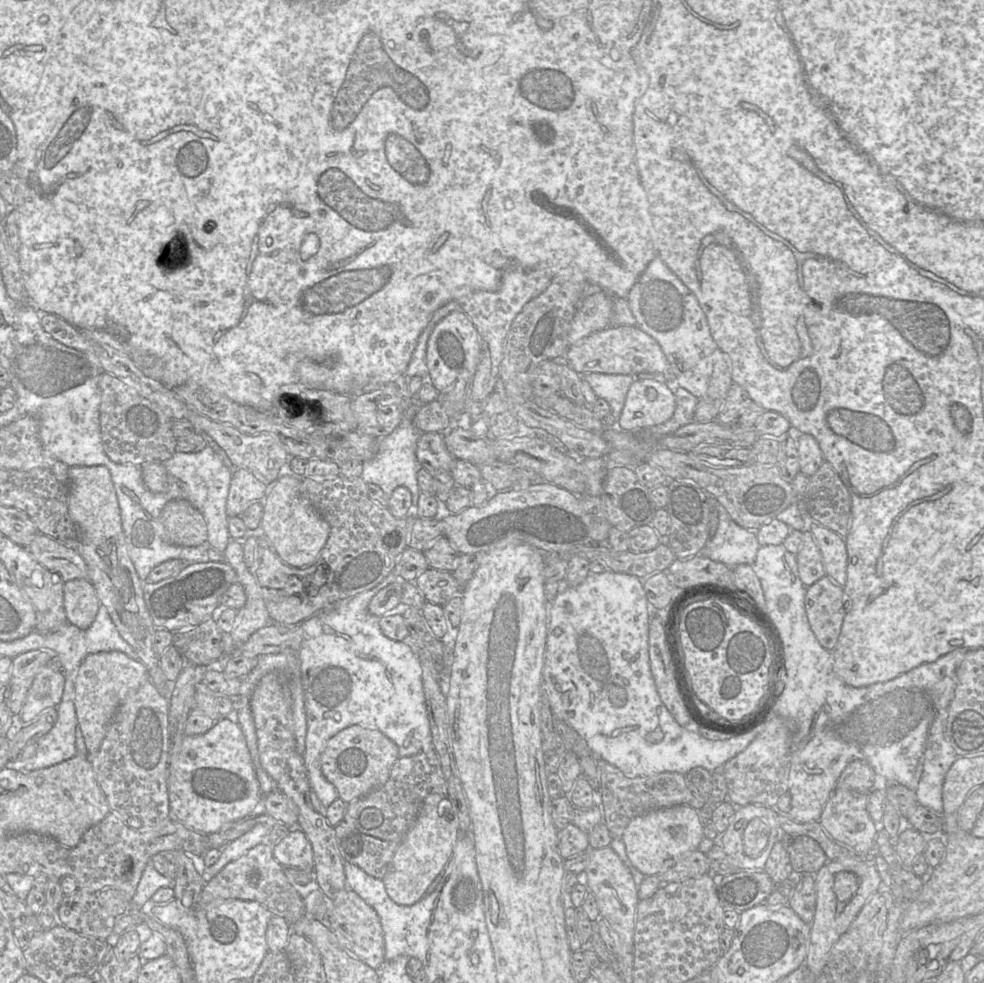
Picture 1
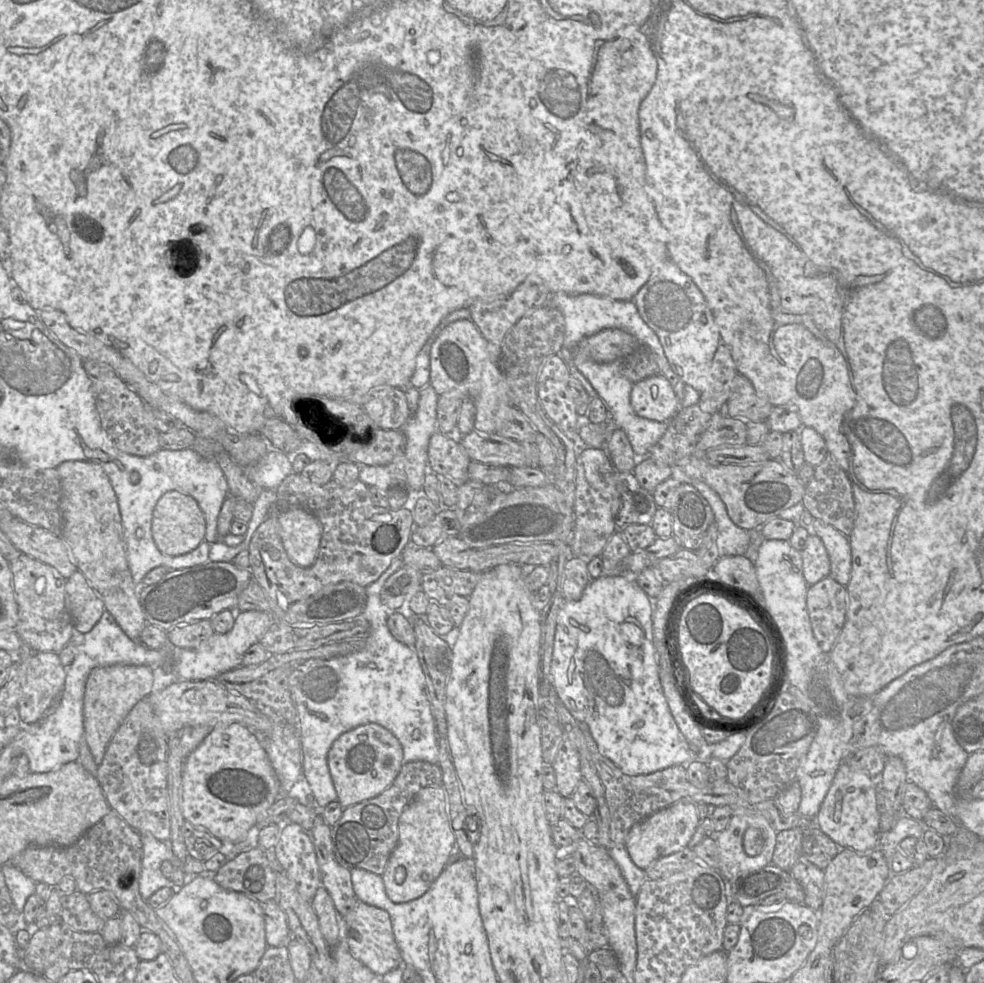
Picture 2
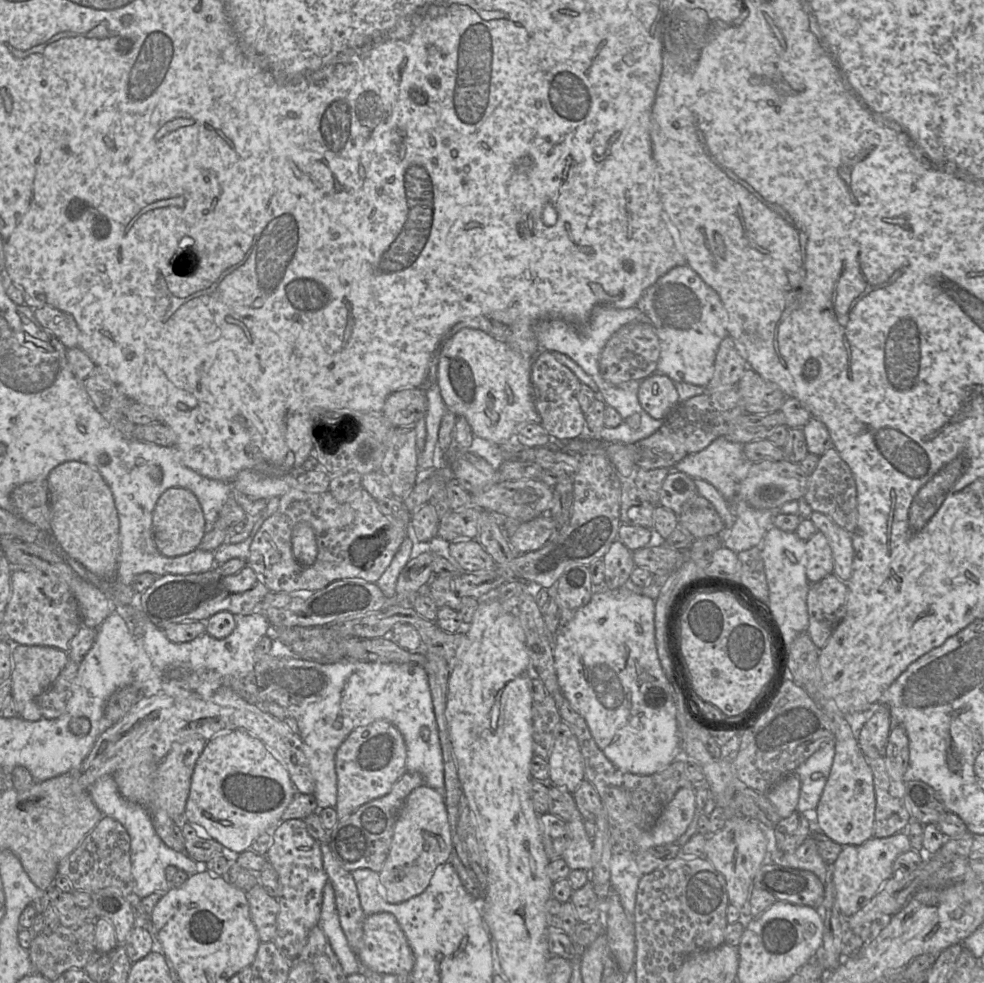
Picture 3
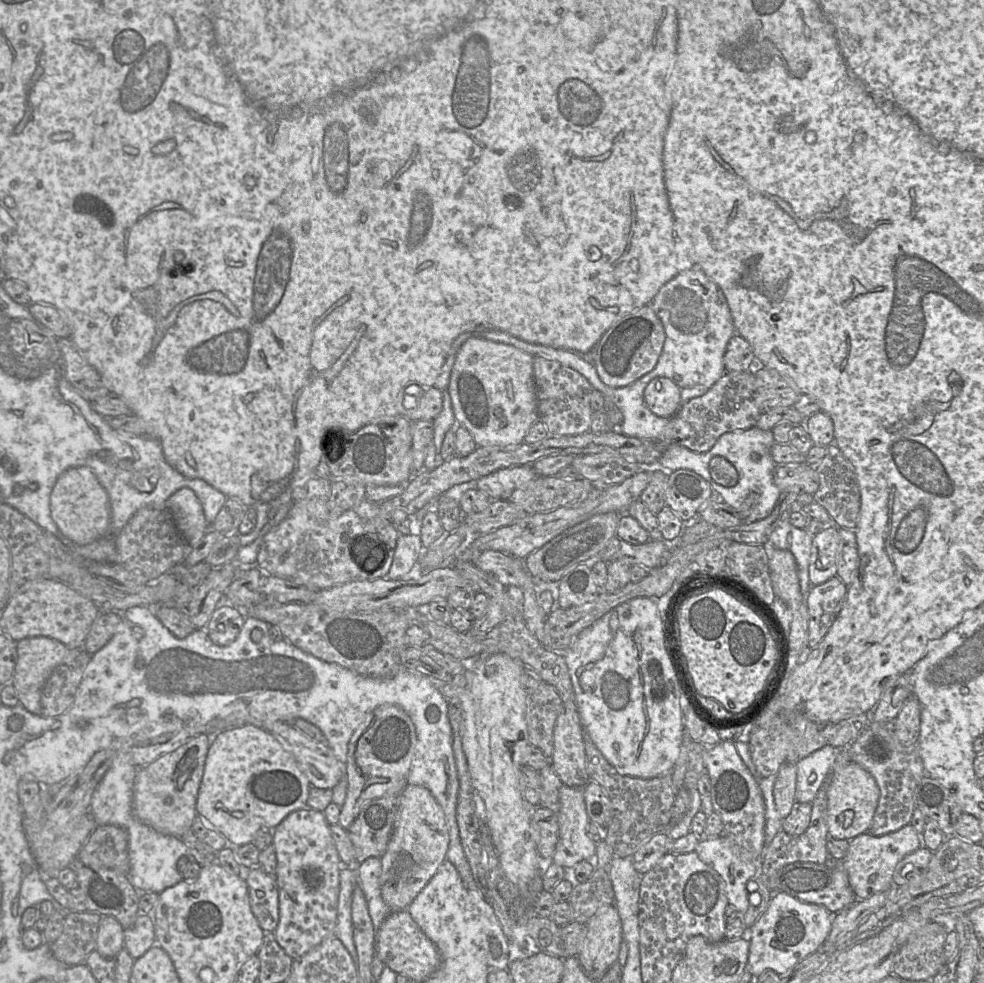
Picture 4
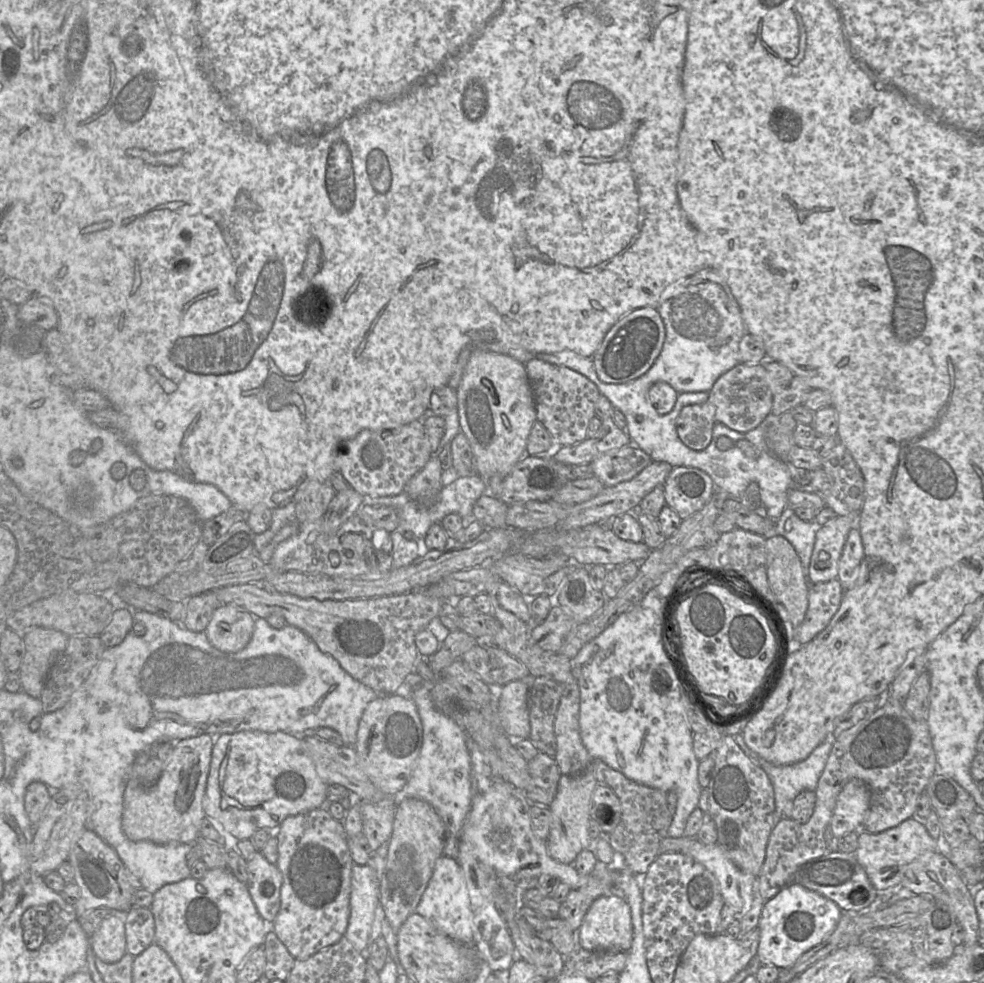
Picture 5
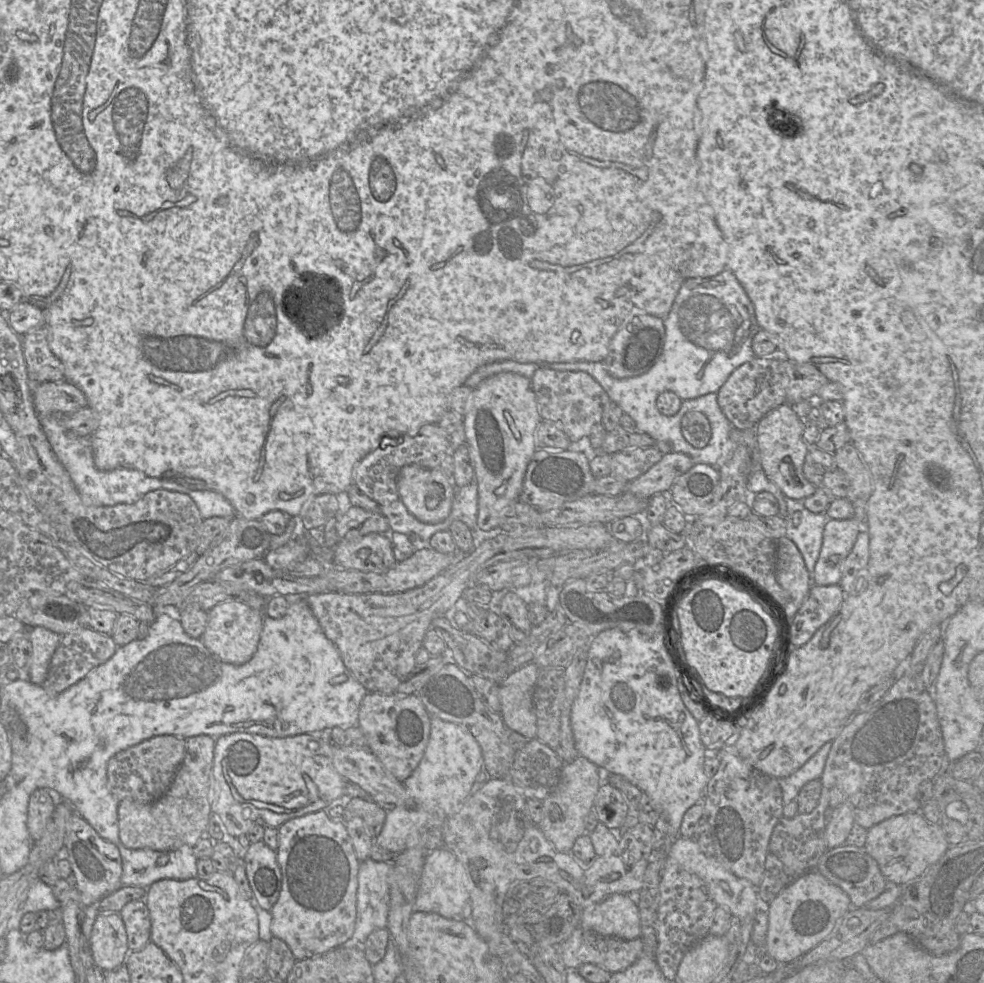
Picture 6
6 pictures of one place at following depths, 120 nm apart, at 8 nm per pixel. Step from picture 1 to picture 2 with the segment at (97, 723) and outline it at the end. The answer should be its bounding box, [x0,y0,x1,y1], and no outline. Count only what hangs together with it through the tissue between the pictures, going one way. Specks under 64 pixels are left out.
[83,664,152,765]

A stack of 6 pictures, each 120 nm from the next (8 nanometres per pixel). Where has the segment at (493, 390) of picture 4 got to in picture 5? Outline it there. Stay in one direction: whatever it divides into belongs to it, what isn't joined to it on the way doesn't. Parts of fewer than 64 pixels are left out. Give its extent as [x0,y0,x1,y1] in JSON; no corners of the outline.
[456,348,537,482]

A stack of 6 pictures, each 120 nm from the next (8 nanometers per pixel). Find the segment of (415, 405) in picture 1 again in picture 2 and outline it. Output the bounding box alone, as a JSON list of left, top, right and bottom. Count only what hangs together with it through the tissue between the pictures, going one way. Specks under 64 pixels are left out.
[359,385,439,496]

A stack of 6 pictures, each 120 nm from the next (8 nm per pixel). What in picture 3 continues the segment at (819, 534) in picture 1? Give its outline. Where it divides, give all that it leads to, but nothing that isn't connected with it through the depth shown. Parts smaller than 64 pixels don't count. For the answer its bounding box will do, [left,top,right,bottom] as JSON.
[809,511,854,583]

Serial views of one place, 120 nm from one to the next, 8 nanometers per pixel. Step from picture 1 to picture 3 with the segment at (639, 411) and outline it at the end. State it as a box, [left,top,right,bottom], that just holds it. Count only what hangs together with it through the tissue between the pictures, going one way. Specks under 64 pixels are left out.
[638,373,680,420]

